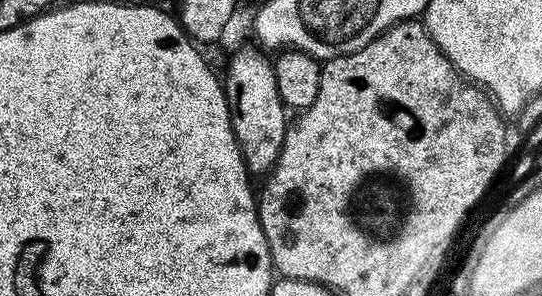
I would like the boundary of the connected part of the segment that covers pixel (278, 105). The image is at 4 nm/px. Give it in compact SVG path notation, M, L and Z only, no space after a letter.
M259 47L240 48L228 60L228 69L222 72L224 97L228 100L228 110L232 118L232 129L236 145L244 159L244 165L253 177L263 177L271 172L282 150L284 135L290 120L282 98L278 94L276 70L271 59L267 60Z

